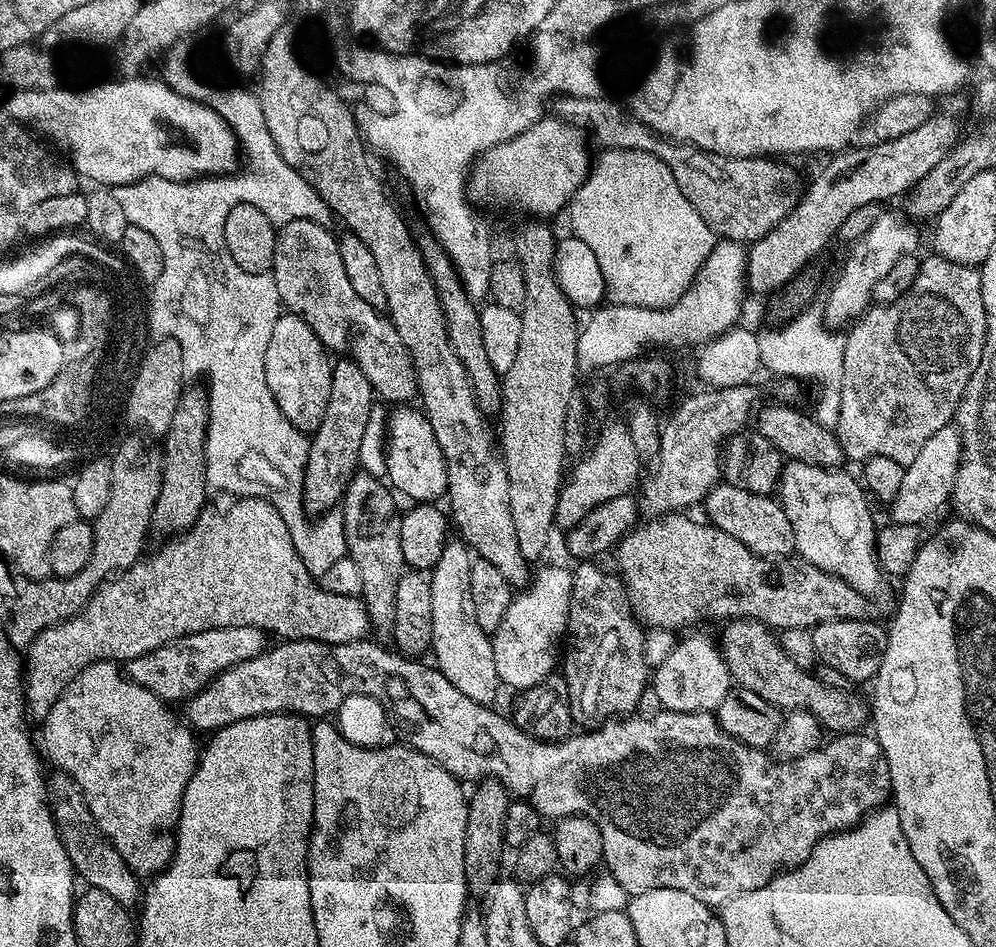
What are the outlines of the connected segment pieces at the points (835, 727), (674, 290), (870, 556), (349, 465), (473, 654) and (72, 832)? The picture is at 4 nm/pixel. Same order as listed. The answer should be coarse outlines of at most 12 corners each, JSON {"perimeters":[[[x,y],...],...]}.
{"perimeters":[[[767,624],[718,635],[739,687],[804,708],[832,734],[869,727],[869,701],[790,662]],[[599,153],[571,231],[611,303],[670,308],[718,239],[654,154]],[[788,460],[799,559],[875,598],[886,581],[861,481]],[[358,362],[328,377],[308,442],[304,510],[331,513],[358,471],[374,393]],[[463,540],[430,570],[435,667],[491,705],[502,685],[474,618]],[[56,770],[46,795],[73,873],[123,908],[141,881],[97,829],[84,795]]]}

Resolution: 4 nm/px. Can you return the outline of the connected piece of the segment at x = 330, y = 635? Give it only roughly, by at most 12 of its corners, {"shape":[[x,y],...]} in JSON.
{"shape":[[257,496],[187,532],[36,635],[24,711],[74,677],[202,630],[369,635]]}

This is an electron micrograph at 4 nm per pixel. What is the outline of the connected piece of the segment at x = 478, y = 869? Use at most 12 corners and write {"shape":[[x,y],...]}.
{"shape":[[481,780],[468,796],[464,873],[487,897],[501,879],[510,793]]}

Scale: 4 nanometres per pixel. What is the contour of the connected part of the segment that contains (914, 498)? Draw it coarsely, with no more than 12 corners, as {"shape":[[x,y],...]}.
{"shape":[[955,423],[905,467],[891,523],[927,525],[952,498],[962,458]]}

